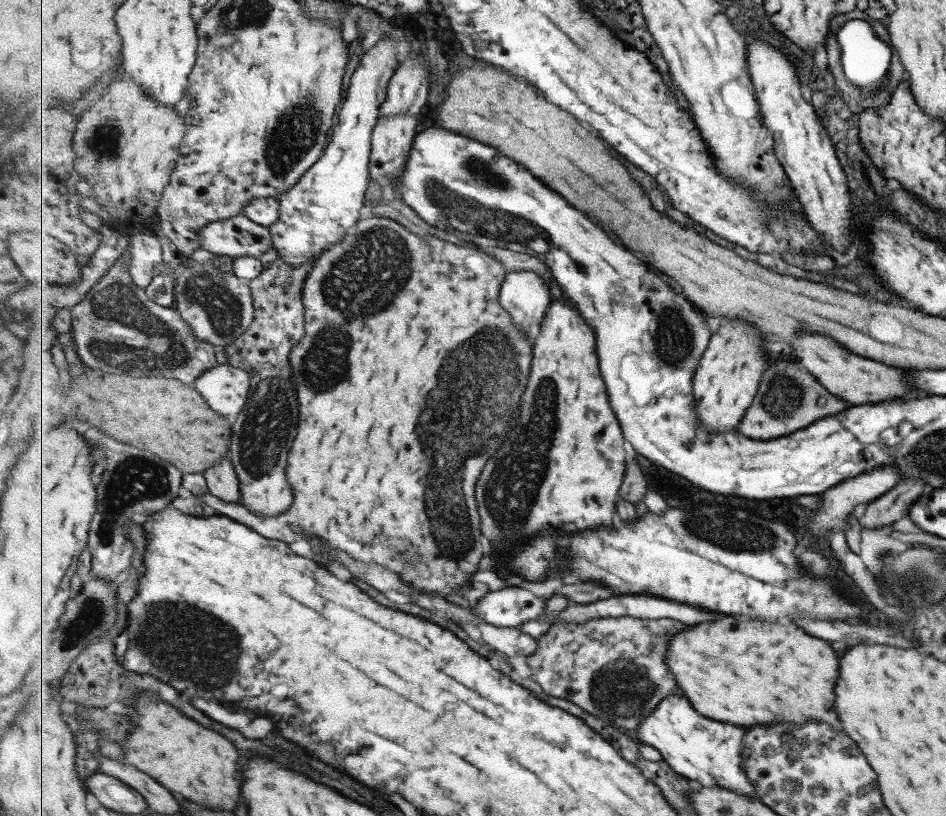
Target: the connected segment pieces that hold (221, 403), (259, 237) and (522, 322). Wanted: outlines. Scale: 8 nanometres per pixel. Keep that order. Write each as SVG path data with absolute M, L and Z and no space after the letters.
M228 362L215 365L195 381L195 388L203 392L211 408L230 419L235 419L247 404L251 385L249 372Z
M241 215L203 227L199 244L215 255L257 257L274 247L269 227Z
M527 271L513 272L506 276L499 300L514 317L515 325L535 340L550 310L553 294L556 292L549 278Z

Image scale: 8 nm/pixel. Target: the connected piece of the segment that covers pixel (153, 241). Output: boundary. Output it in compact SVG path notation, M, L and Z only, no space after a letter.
M137 231L131 239L130 276L134 284L147 288L157 279L157 266L163 262L161 242L147 232Z

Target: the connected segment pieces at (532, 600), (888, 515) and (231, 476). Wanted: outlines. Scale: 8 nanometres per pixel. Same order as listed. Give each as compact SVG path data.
M504 588L491 591L479 599L475 607L478 616L489 625L517 627L545 614L545 598L535 596L531 590Z
M900 478L893 487L867 503L857 523L861 528L873 529L903 518L907 515L907 508L911 506L911 502L921 494L923 489L924 483L921 480Z
M223 458L215 468L209 468L204 478L211 494L230 503L241 501L240 480L231 458Z

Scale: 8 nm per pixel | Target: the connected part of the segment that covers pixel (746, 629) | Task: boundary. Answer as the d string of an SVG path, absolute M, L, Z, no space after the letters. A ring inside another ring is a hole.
M725 616L721 620L713 620L713 622L701 622L697 626L687 626L685 632L677 634L671 638L671 646L667 648L667 664L671 664L671 672L675 672L675 680L679 680L679 686L683 688L685 696L691 700L691 704L695 704L695 708L699 708L699 712L703 712L703 716L711 716L713 720L723 720L729 724L739 724L739 726L757 726L757 724L767 724L767 722L777 722L777 720L791 720L801 724L805 718L817 718L835 726L837 730L841 730L835 710L833 710L833 684L835 684L835 676L837 676L837 662L835 662L835 654L829 648L827 642L813 638L809 634L803 634L803 630L799 630L797 626L785 626L785 624L773 624L773 622L757 622L757 620L737 620L733 616Z

